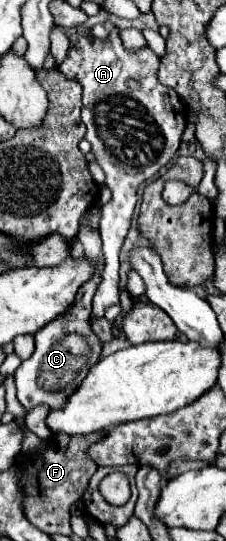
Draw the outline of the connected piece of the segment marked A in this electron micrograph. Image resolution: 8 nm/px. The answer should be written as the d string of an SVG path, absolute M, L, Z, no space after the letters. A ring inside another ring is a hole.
M113 29L107 39L81 35L75 47L69 49L65 61L59 65L59 71L67 79L75 79L83 87L81 117L87 125L85 139L91 143L91 153L105 171L105 187L111 191L111 199L101 207L99 231L103 239L105 271L103 283L99 285L93 297L93 311L89 323L101 319L107 307L119 305L119 251L129 231L129 223L137 203L137 187L139 183L159 173L159 169L173 159L181 143L181 133L185 129L187 107L181 103L175 89L163 87L157 81L157 62L157 55L148 45L139 51L127 51L121 43L119 29ZM129 77L141 81L139 91L127 87Z

